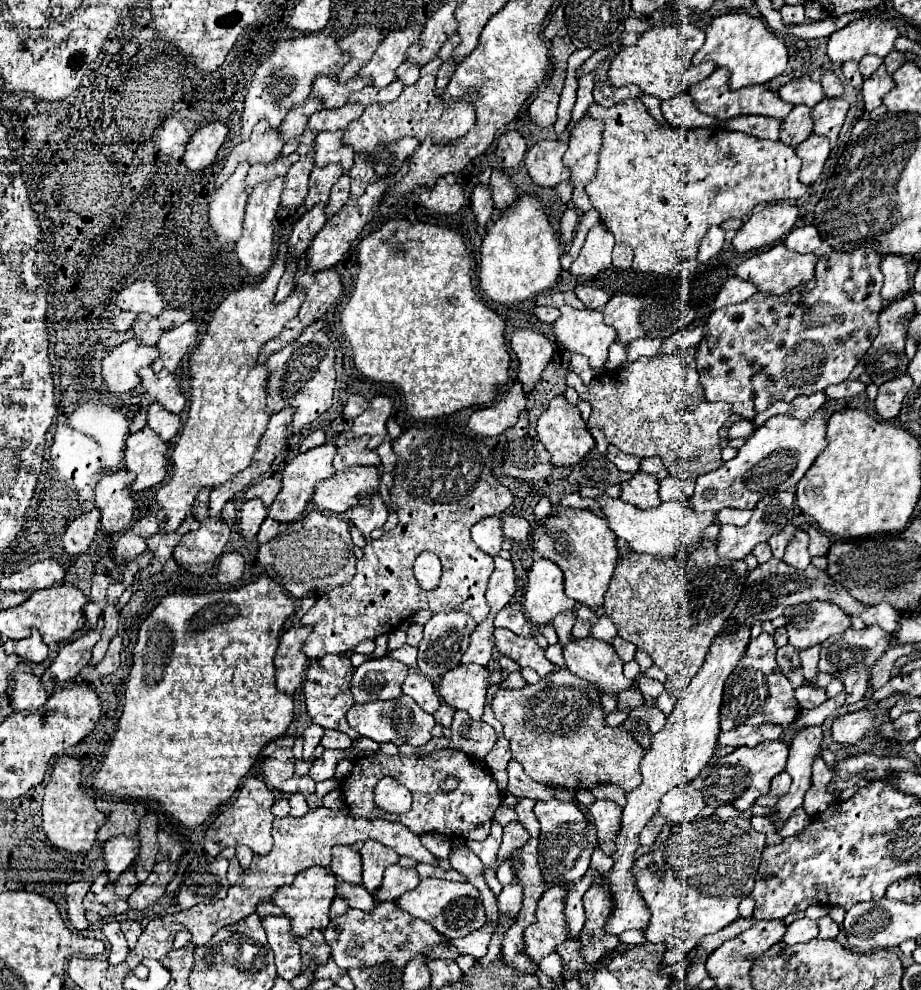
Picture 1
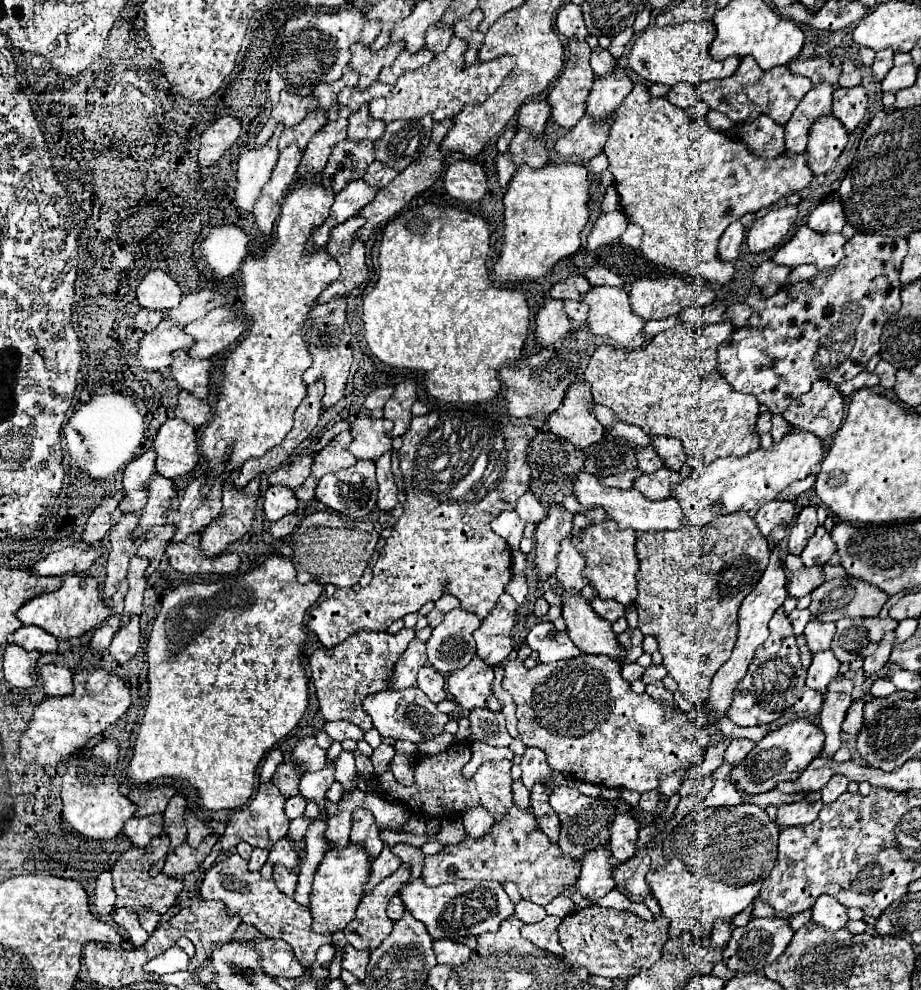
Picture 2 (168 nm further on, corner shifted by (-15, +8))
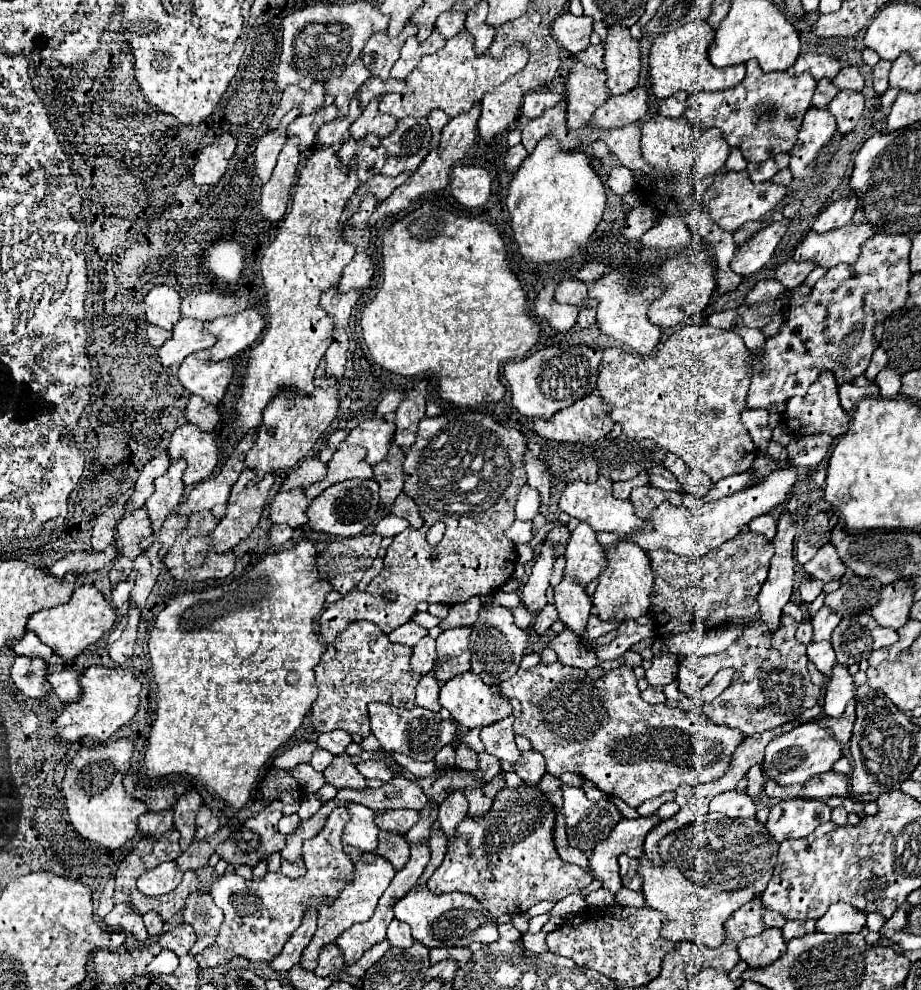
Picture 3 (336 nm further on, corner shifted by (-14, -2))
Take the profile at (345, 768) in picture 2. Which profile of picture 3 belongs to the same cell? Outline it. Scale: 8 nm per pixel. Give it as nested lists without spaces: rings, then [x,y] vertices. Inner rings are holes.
[[[338,806],[324,830],[302,845],[302,856],[306,874],[290,880],[280,872],[268,872],[262,880],[244,880],[236,874],[222,874],[214,880],[210,896],[216,906],[224,910],[224,922],[216,942],[196,956],[200,972],[210,972],[214,966],[228,964],[234,956],[242,956],[248,962],[268,962],[282,952],[284,944],[292,932],[300,926],[302,916],[312,908],[318,910],[320,904],[330,904],[342,892],[346,882],[354,878],[354,864],[342,850],[342,830],[350,820],[350,814],[344,806]]]

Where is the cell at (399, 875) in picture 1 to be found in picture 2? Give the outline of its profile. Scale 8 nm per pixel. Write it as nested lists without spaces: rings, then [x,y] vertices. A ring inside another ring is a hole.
[[[511,808],[501,822],[495,822],[491,832],[475,842],[465,838],[457,846],[447,846],[439,854],[425,856],[421,880],[427,886],[439,886],[457,878],[465,880],[495,880],[499,884],[517,882],[521,898],[535,904],[549,904],[555,896],[563,892],[565,886],[571,886],[579,876],[579,862],[561,854],[557,844],[551,844],[547,836],[537,828],[535,816],[531,810]]]

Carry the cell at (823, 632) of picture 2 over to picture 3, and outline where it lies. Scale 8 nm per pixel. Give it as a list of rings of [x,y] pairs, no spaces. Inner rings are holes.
[[[822,606],[814,616],[812,616],[812,626],[814,626],[814,642],[830,640],[830,634],[840,622],[840,614],[830,610],[828,606]]]

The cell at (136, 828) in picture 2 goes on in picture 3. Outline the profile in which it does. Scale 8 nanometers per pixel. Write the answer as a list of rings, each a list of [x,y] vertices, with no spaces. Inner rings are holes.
[[[172,808],[162,810],[162,812],[146,812],[140,816],[140,824],[138,830],[144,836],[162,836],[164,832],[168,832],[170,828],[174,828],[174,820],[172,820]]]

